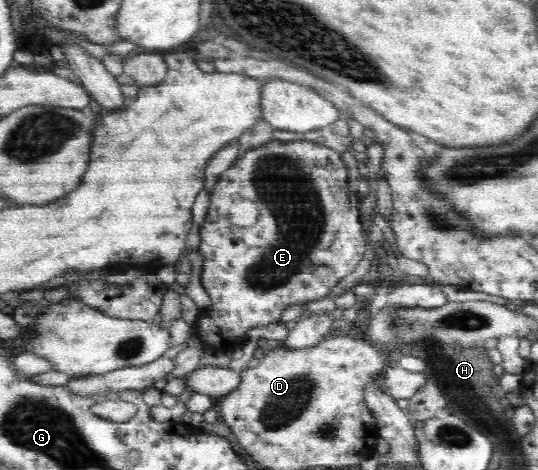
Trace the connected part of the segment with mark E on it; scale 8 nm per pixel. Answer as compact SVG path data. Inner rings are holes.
M275 138L240 154L233 166L220 175L214 190L210 192L209 209L200 227L198 248L203 258L200 280L211 298L211 304L201 311L193 329L205 352L232 353L240 347L244 334L250 328L280 321L282 310L287 306L321 300L342 278L358 268L358 262L366 252L360 211L356 204L350 202L352 196L348 198L346 190L340 190L338 186L336 192L340 194L340 200L336 200L336 196L324 188L322 182L326 180L316 184L308 166L296 156L290 144L282 144ZM242 198L249 198L258 207L259 215L252 226L238 227L230 223L230 206ZM316 266L327 266L332 272L327 276L316 276L312 272Z

